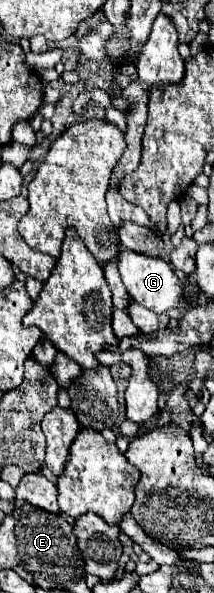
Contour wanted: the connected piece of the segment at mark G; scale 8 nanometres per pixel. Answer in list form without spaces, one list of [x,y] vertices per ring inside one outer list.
[[[121,250],[117,264],[119,264],[123,284],[125,284],[133,302],[137,302],[137,304],[141,304],[157,314],[163,314],[163,312],[177,306],[181,292],[183,292],[181,282],[177,280],[175,272],[171,270],[171,266],[163,258],[149,258],[149,256],[131,252],[131,250]]]

